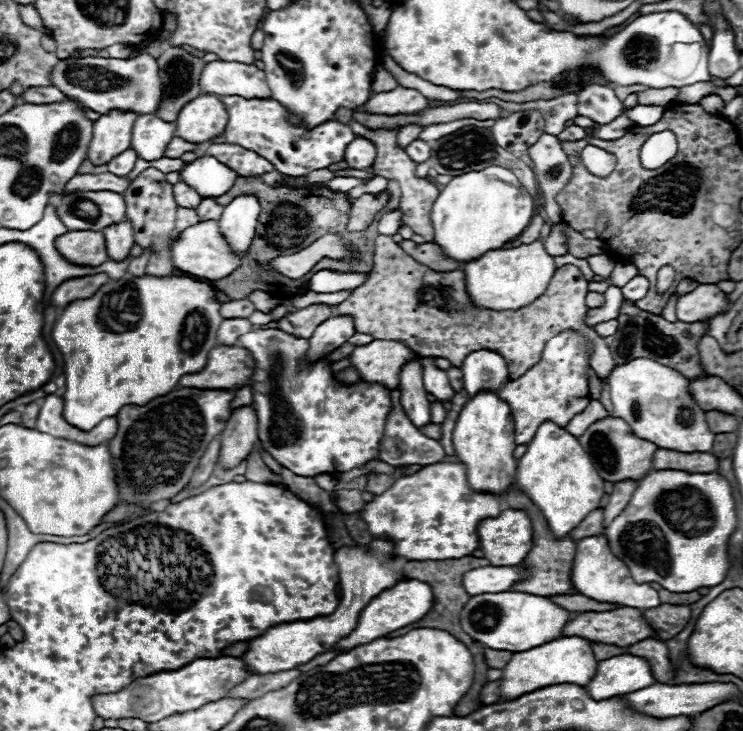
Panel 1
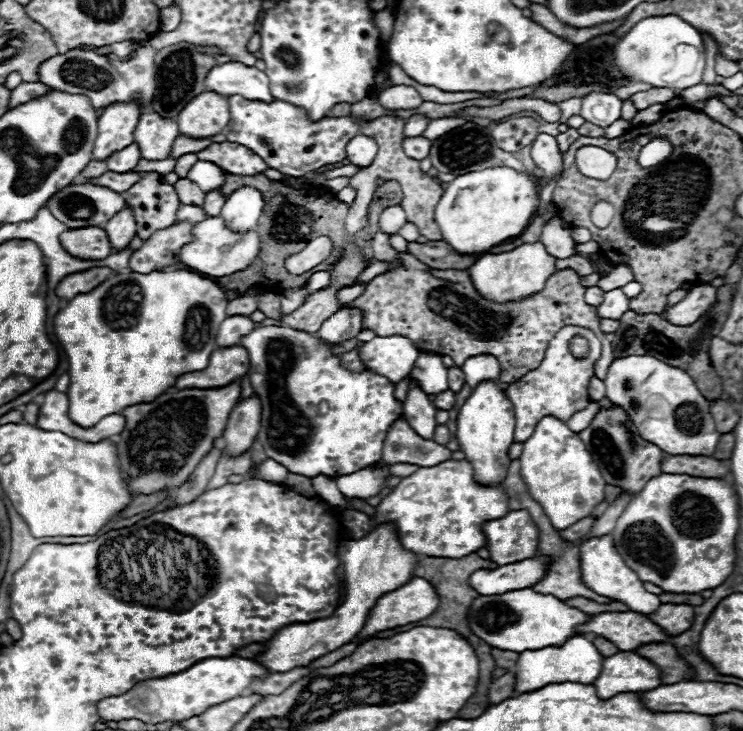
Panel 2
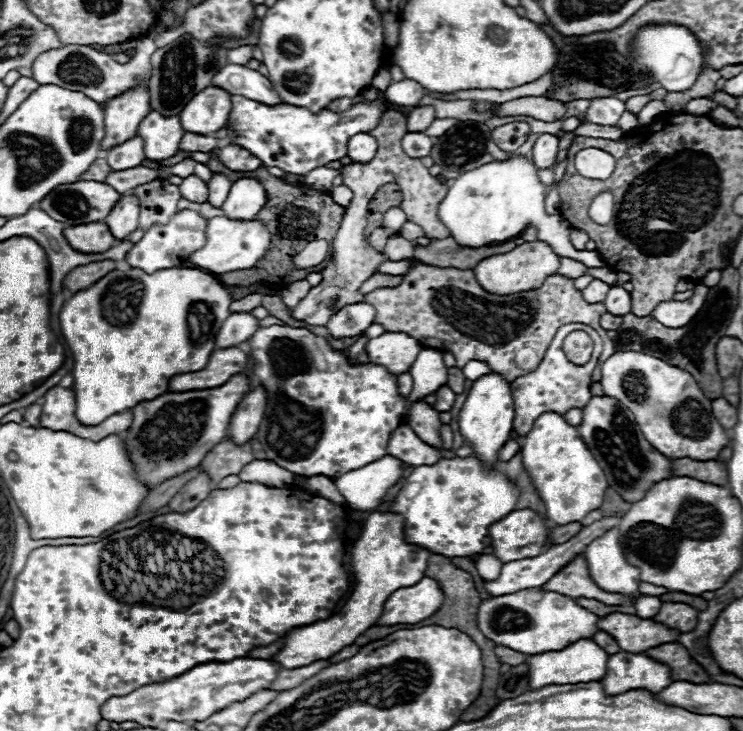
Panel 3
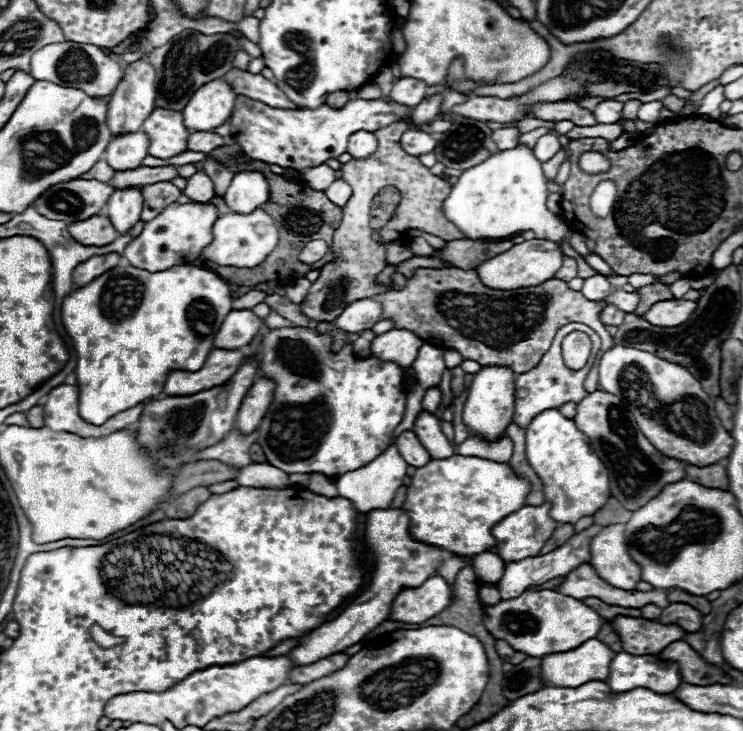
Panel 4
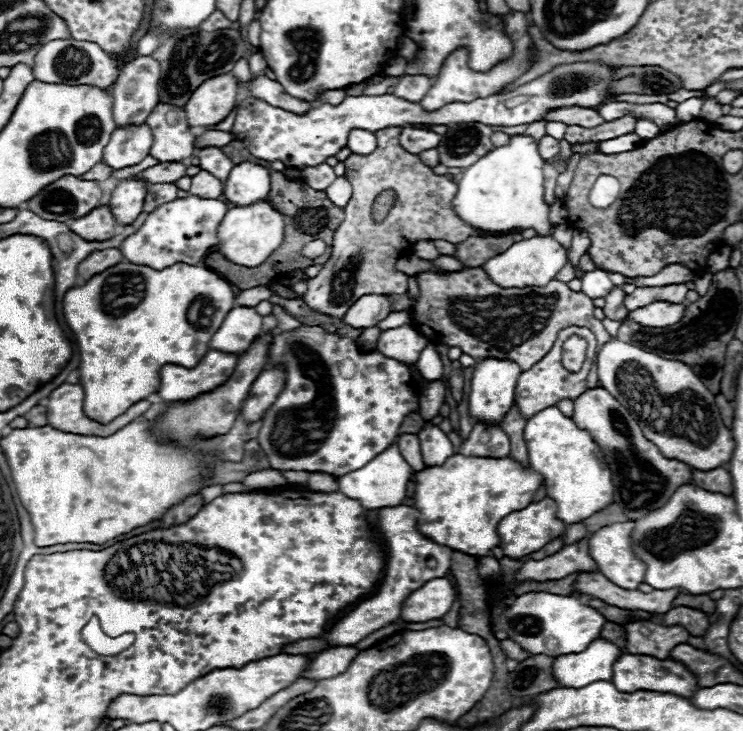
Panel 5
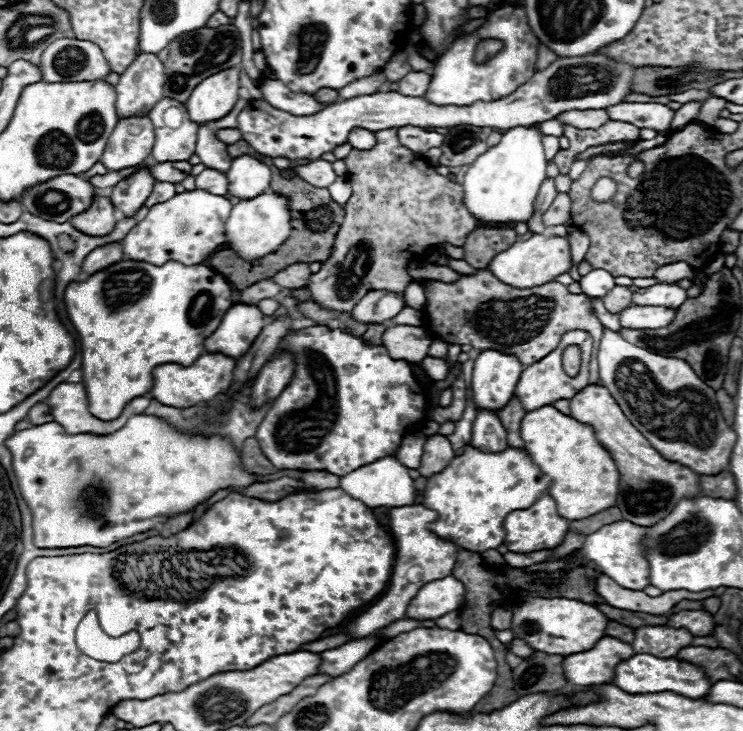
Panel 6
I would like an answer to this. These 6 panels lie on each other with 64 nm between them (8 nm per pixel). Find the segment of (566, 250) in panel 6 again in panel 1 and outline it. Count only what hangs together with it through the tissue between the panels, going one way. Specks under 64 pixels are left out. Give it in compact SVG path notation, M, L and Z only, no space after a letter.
M536 240L510 250L490 250L478 260L468 262L462 270L466 274L466 290L476 306L492 310L516 310L544 294L548 280L556 272L556 266L554 256L550 256L544 244Z

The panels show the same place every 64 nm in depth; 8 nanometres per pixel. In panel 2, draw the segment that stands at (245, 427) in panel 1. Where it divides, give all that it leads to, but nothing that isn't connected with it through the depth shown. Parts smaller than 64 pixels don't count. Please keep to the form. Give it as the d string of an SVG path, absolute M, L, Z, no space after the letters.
M250 396L238 402L224 430L226 450L234 456L246 452L258 436L260 420L262 420L262 402L258 396Z

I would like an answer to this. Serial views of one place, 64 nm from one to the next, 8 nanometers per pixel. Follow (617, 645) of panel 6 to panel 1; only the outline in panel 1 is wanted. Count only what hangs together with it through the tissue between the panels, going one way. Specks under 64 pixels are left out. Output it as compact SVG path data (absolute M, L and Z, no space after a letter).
M566 636L560 640L552 640L548 644L530 648L526 652L516 652L504 668L500 690L506 700L514 700L522 694L528 694L552 684L570 682L570 684L586 686L596 676L596 670L598 670L598 660L594 658L592 644L580 636Z

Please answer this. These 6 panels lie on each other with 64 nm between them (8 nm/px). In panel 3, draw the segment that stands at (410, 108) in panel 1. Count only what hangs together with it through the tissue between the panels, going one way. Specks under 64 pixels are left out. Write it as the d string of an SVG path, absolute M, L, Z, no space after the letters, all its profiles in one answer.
M406 78L406 80L400 80L400 82L390 84L388 90L384 92L384 100L386 100L388 104L394 104L394 106L414 108L414 106L420 104L424 92L426 92L424 86L420 86L418 82Z

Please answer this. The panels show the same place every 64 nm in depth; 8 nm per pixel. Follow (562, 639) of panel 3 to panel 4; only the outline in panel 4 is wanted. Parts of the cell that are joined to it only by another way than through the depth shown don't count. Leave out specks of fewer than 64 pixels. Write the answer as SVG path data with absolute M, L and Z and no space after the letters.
M526 590L512 600L504 600L494 606L484 608L484 626L488 628L488 632L496 640L506 640L514 650L526 652L528 656L546 656L546 654L574 650L574 648L582 646L586 640L596 638L602 624L604 624L604 620L598 612L594 612L592 608L588 608L586 604L582 604L580 600L576 600L572 596L564 596L564 594L552 592L552 590Z

